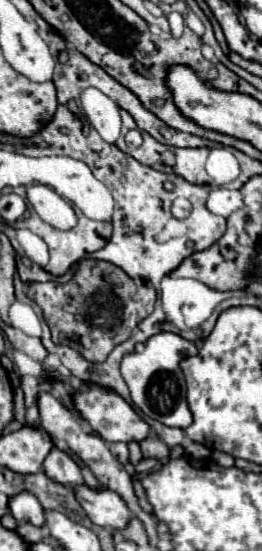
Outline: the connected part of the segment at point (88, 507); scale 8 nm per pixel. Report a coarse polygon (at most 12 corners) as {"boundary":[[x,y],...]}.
{"boundary":[[76,487],[94,525],[122,531],[130,509],[110,489]]}

